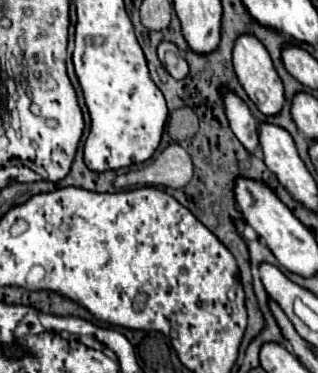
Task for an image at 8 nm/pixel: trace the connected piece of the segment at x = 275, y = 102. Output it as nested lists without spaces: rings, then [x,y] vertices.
[[[249,33],[239,35],[239,39],[235,41],[235,47],[233,47],[233,67],[235,67],[235,75],[237,75],[239,83],[247,91],[249,99],[261,109],[261,113],[275,115],[281,111],[281,107],[283,107],[283,83],[281,83],[281,79],[279,79],[279,75],[271,63],[267,49],[263,47],[263,43],[255,35],[249,35]]]

